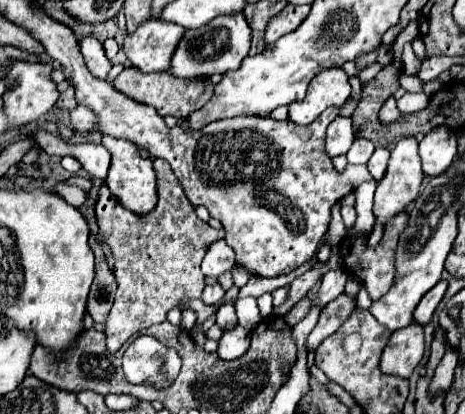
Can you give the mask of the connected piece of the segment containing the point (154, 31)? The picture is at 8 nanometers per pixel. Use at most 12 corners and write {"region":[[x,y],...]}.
{"region":[[138,26],[124,52],[142,72],[168,70],[184,26]]}

